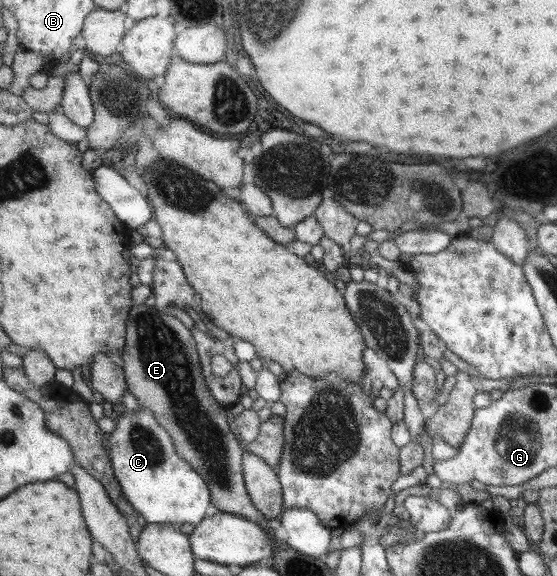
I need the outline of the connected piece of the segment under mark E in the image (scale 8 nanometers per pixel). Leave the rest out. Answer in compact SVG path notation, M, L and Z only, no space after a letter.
M137 303L129 315L127 343L124 356L119 360L128 391L136 398L139 407L151 411L157 423L168 430L172 441L177 442L176 451L181 451L181 459L189 459L189 463L193 463L193 467L209 479L216 511L241 515L272 533L267 528L267 517L257 510L245 491L243 451L235 435L229 431L226 409L215 401L207 385L208 380L201 377L195 341L189 331L176 316L165 315L145 303Z

